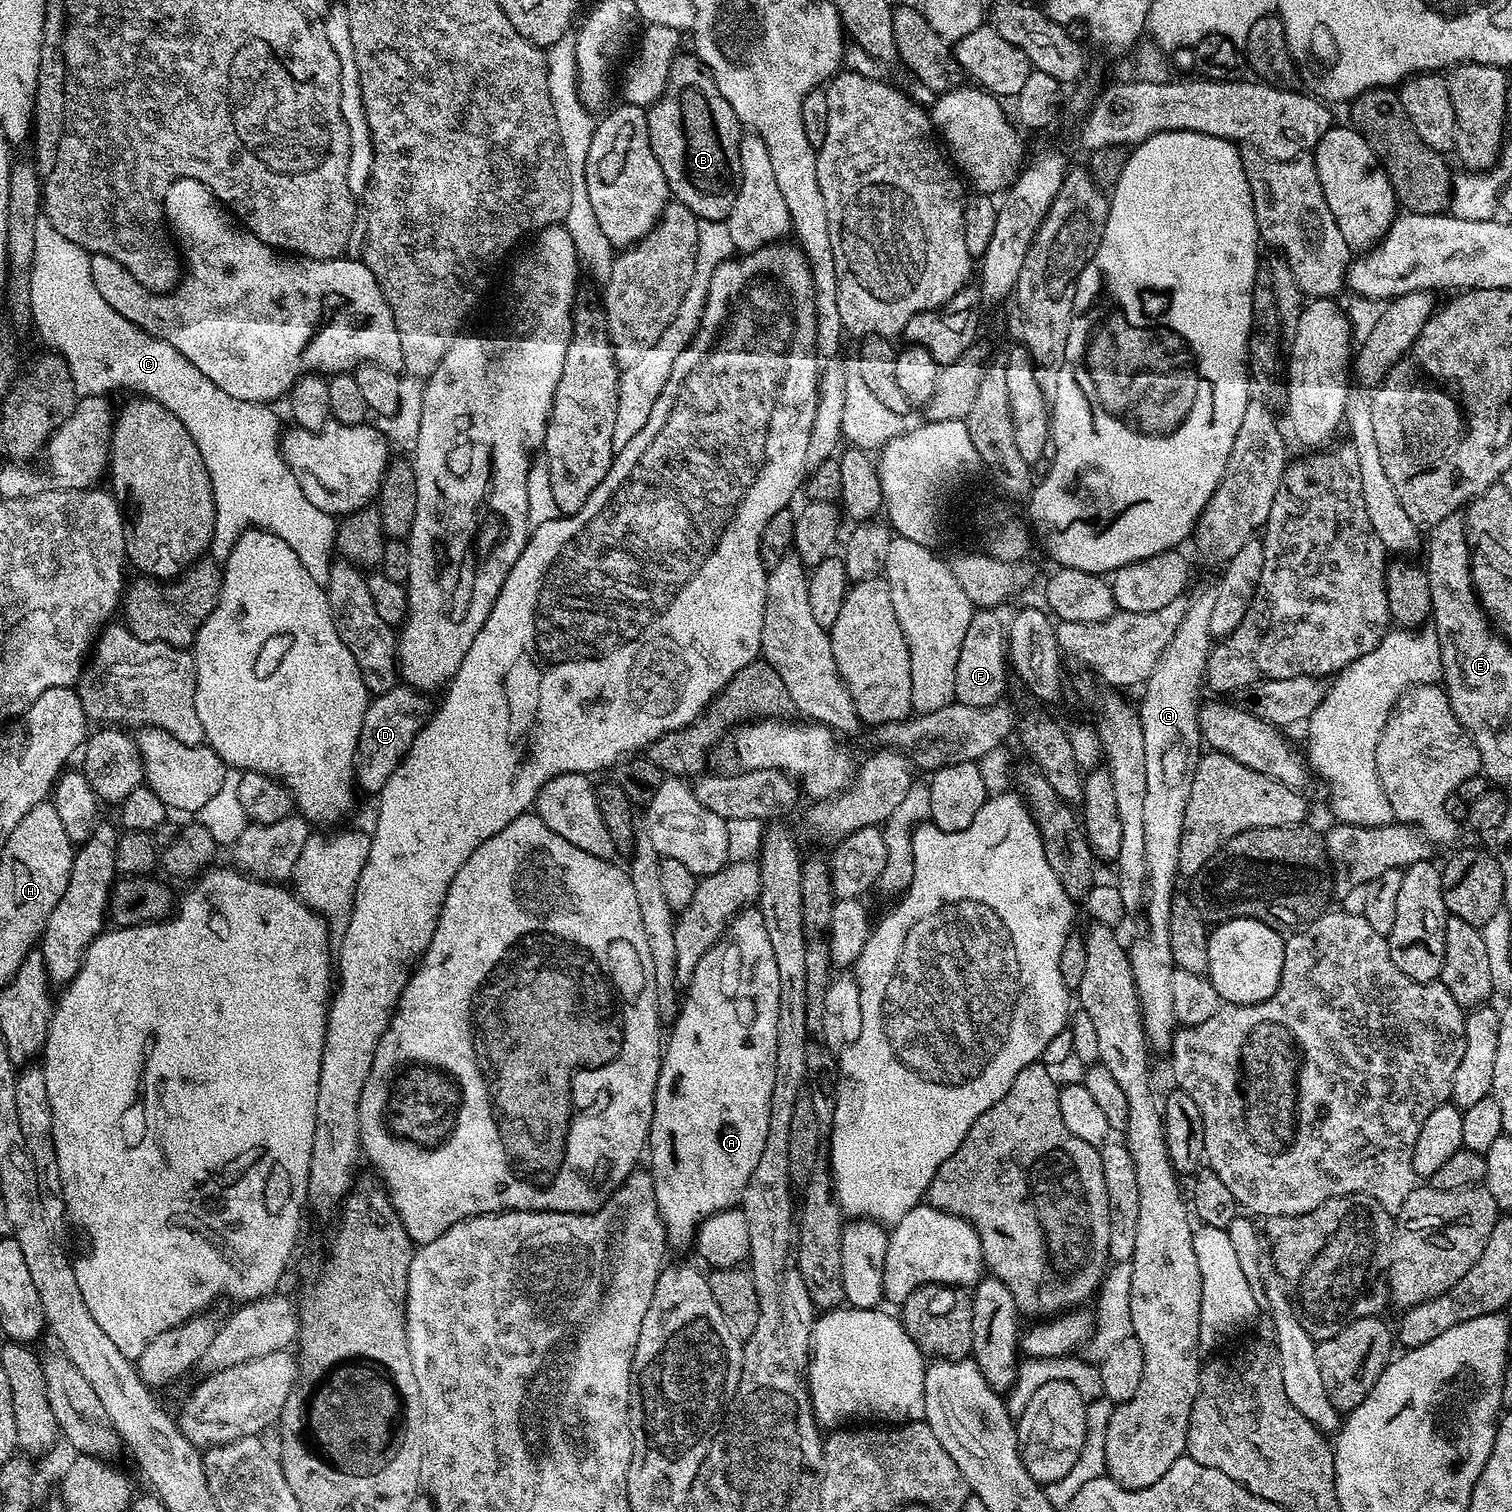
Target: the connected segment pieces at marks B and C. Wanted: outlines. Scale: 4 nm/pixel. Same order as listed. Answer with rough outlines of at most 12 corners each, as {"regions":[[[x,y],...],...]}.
{"regions":[[[677,55],[647,109],[669,193],[728,219],[742,125],[712,71]],[[37,222],[32,321],[77,397],[156,400],[214,490],[210,556],[261,528],[325,586],[337,517],[302,494],[271,407],[214,386]]]}

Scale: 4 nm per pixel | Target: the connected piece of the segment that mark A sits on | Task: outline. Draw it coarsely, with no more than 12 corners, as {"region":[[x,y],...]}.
{"region":[[736,913],[662,1048],[669,1245],[743,1201],[770,1126],[778,962]]}

